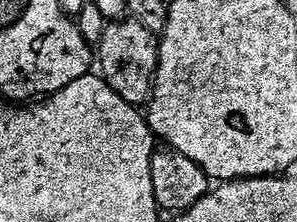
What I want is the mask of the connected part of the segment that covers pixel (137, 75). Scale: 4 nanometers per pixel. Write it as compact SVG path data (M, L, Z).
M114 18L104 24L102 39L96 45L96 68L124 102L142 106L149 101L157 65L158 36L155 32L129 18Z

